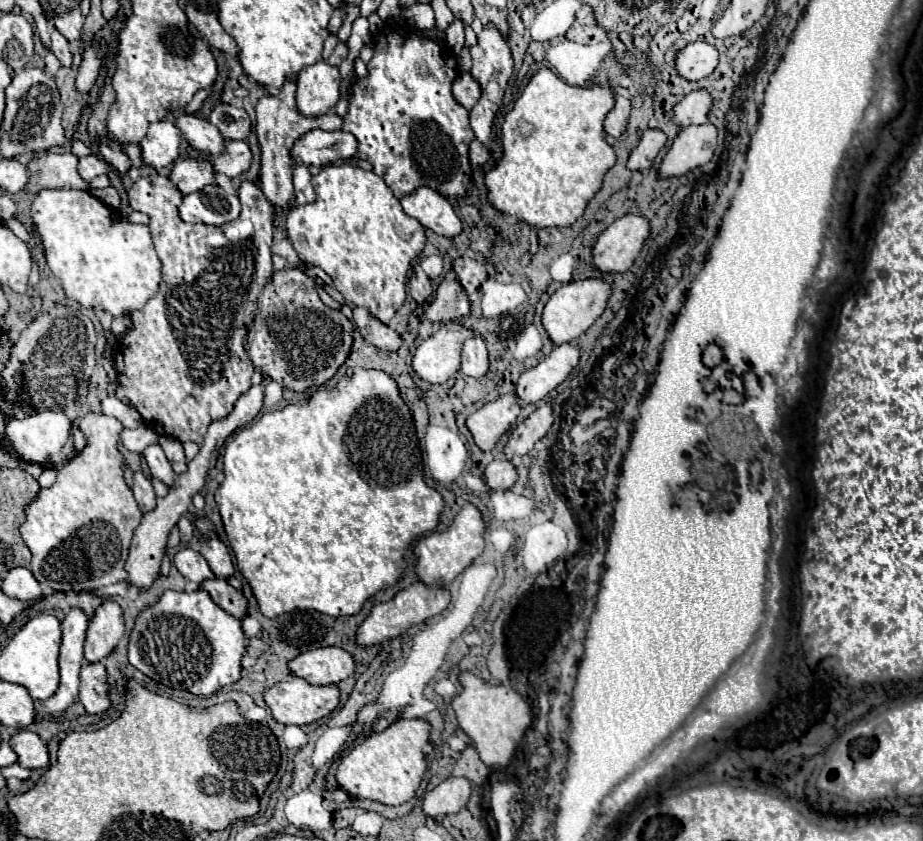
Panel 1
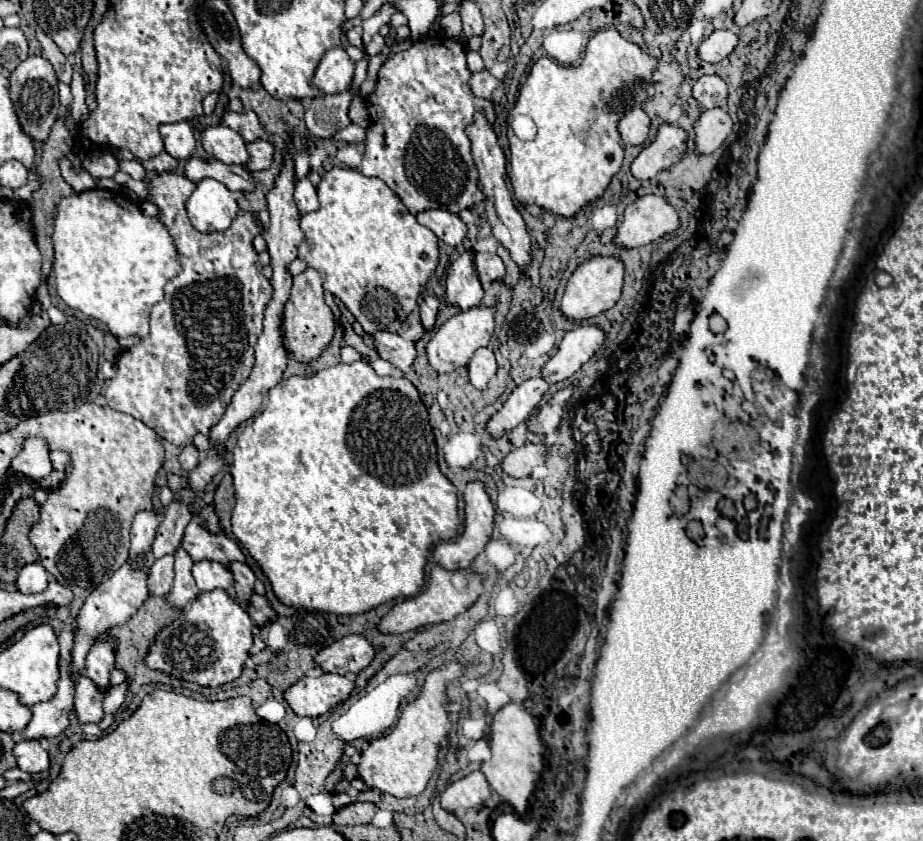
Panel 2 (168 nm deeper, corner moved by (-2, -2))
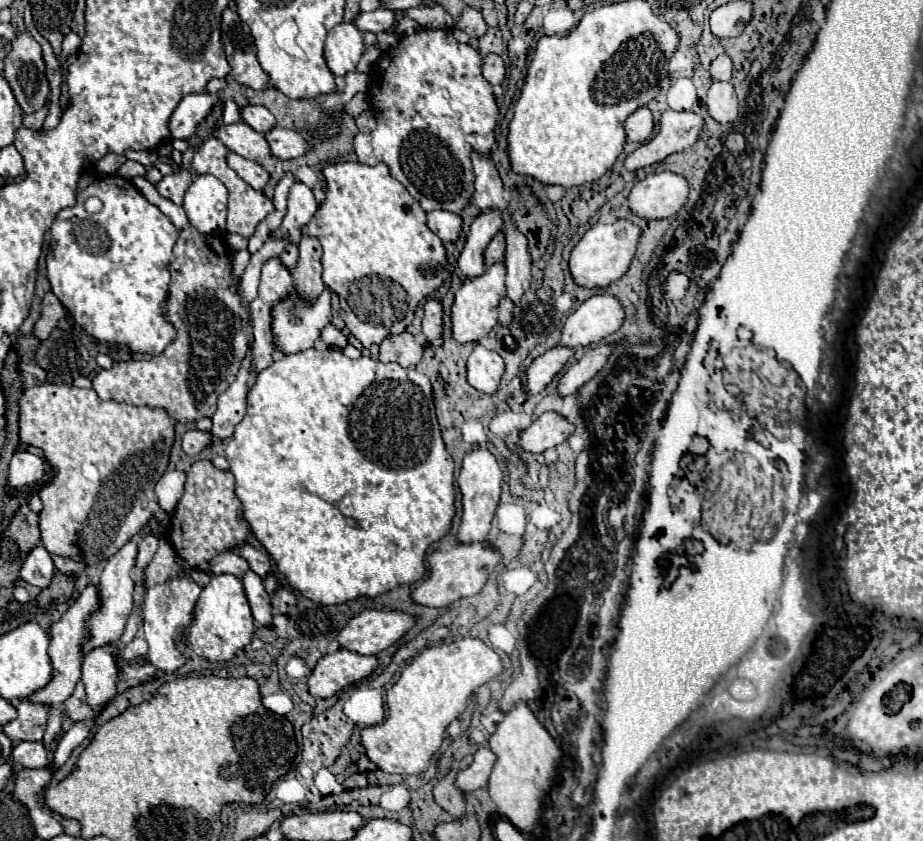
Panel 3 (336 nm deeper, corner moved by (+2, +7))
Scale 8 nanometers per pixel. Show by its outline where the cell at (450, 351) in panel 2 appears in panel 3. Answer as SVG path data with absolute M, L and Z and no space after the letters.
M497 262L485 270L485 274L465 280L463 286L455 294L455 304L451 308L451 322L453 322L453 336L457 342L475 342L481 340L485 334L493 330L497 324L497 306L501 298L505 298L505 264Z

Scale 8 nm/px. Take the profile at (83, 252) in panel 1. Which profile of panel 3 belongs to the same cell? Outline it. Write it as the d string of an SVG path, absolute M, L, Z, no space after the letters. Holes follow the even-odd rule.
M99 176L93 184L89 184L85 190L77 192L77 204L71 208L63 208L57 212L53 224L51 224L51 250L47 254L47 276L51 282L51 290L53 294L61 300L61 304L67 308L67 312L73 316L73 320L89 334L93 336L97 342L105 342L105 344L113 344L113 346L127 346L131 352L139 352L139 354L161 354L165 350L165 346L175 338L175 328L173 324L169 324L165 320L165 312L163 312L163 304L167 300L167 292L169 292L169 264L173 262L173 246L177 242L177 228L171 224L171 220L151 202L145 200L145 196L133 186L131 180L121 178L121 176ZM89 196L97 196L103 202L103 210L97 214L89 214L85 210L85 200Z

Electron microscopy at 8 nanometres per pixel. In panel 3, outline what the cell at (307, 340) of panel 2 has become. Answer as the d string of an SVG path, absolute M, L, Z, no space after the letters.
M303 236L299 242L299 260L291 272L295 278L295 288L303 298L315 298L323 290L321 280L321 244L315 236Z

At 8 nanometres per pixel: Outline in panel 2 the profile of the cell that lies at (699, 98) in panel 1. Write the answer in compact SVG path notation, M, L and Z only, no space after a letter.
M705 75L695 81L693 85L693 99L699 103L701 109L715 109L725 107L727 103L727 85L717 75Z

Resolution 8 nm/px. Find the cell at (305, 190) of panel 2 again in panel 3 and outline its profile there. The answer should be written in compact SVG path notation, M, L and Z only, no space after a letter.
M295 182L289 192L287 214L281 224L287 230L287 238L291 244L299 244L301 230L313 218L315 212L317 212L317 204L311 188L307 188L303 182Z

